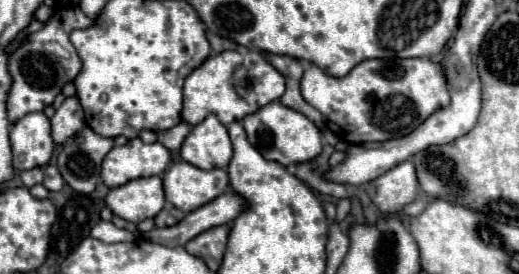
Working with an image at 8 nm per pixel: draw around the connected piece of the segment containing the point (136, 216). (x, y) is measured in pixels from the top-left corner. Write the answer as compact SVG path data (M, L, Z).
M141 177L125 187L115 187L105 197L107 207L133 223L155 217L165 205L165 189L161 177Z

